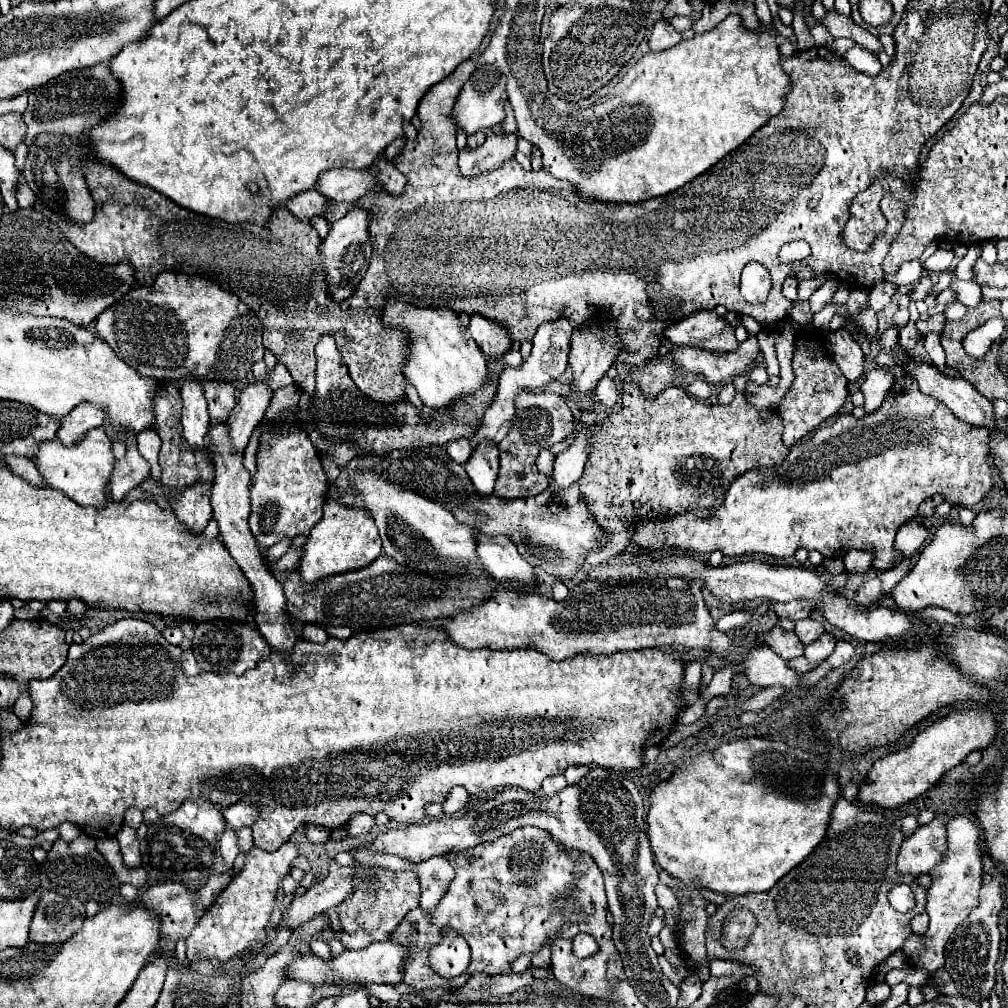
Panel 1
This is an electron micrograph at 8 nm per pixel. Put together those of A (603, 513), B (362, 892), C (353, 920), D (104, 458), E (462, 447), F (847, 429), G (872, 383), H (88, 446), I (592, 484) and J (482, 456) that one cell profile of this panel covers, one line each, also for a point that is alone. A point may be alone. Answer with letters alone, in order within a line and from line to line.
A I
B C
D H
E
F
G
J

